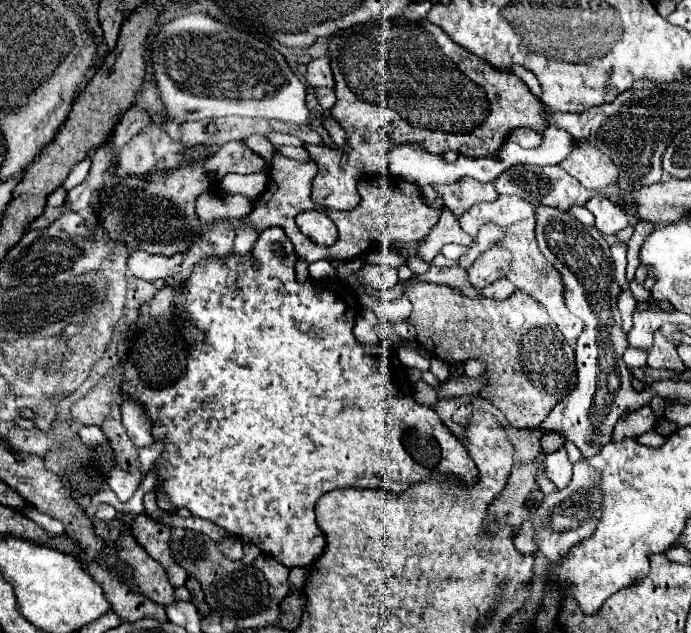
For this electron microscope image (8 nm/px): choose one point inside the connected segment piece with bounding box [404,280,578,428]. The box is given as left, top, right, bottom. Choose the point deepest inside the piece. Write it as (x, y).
(529, 367)

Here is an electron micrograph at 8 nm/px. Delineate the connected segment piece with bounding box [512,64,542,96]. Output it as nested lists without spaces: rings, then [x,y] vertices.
[[[514,64],[514,68],[512,68],[512,72],[536,94],[536,96],[540,96],[542,94],[542,90],[540,90],[540,84],[538,84],[538,80],[536,80],[536,76],[532,74],[532,72],[528,72],[526,68],[522,68],[520,64]]]

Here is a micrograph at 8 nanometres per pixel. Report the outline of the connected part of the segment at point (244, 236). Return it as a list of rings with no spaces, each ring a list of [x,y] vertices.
[[[242,228],[242,232],[236,234],[232,254],[236,254],[236,256],[248,256],[252,244],[256,242],[256,236],[258,236],[258,234],[256,234],[252,228]]]

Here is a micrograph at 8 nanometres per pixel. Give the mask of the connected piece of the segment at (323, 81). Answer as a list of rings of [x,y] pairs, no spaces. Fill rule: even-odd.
[[[318,58],[312,60],[308,64],[306,70],[306,84],[312,88],[320,88],[320,86],[334,86],[334,78],[332,78],[332,70],[330,70],[330,62],[328,58]]]

